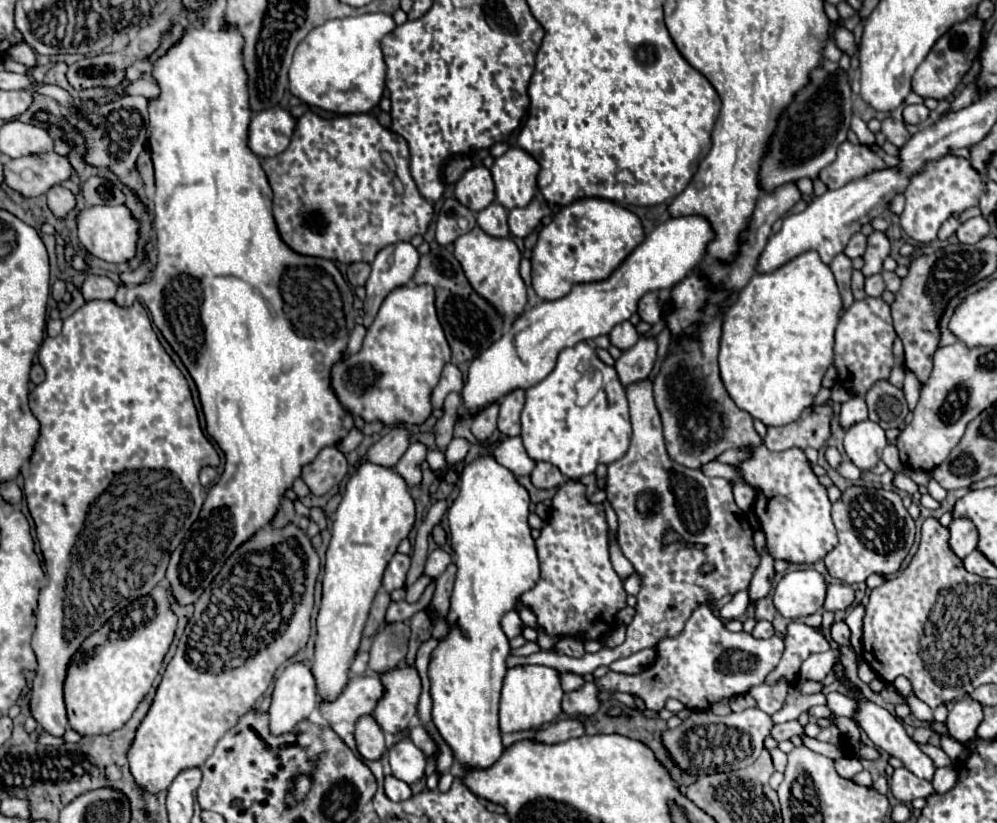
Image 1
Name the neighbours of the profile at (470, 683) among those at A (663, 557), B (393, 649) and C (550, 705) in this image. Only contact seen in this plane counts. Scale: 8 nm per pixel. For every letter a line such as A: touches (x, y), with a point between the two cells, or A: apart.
A: touches (505, 662)
B: apart
C: touches (499, 702)

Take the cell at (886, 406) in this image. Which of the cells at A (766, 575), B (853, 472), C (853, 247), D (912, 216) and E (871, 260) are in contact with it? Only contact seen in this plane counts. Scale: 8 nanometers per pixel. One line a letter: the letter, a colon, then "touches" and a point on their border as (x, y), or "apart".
A: apart
B: apart
C: apart
D: apart
E: apart

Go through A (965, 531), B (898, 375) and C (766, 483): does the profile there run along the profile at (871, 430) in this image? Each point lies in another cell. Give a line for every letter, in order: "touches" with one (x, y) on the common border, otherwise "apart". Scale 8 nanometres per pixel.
A: apart
B: apart
C: apart

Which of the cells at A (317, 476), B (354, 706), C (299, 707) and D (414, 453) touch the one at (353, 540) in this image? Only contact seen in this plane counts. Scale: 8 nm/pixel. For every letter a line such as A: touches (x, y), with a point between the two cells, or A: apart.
A: touches (346, 477)
B: touches (338, 694)
C: touches (314, 682)
D: touches (402, 477)

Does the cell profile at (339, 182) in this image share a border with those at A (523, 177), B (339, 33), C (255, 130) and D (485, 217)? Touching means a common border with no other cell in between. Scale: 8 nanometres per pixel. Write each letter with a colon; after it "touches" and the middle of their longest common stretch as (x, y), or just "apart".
A: apart
B: touches (354, 114)
C: touches (288, 144)
D: apart

